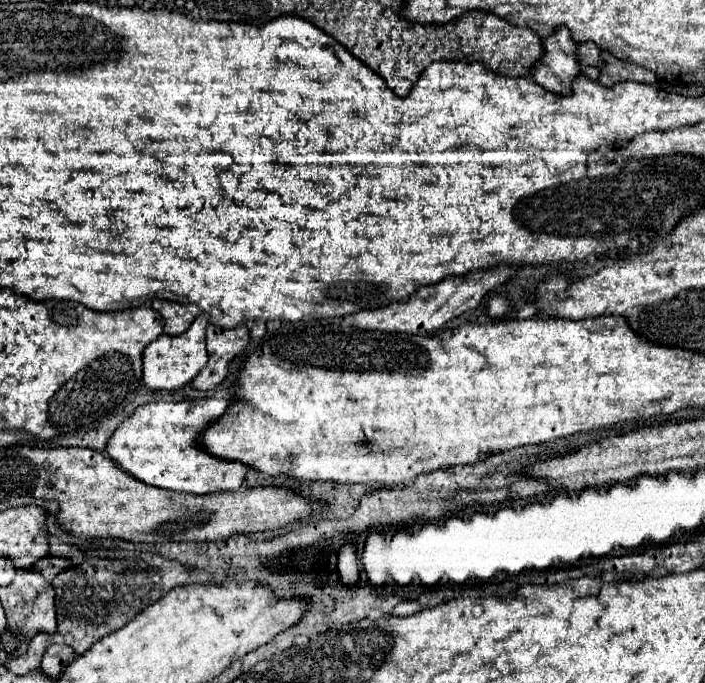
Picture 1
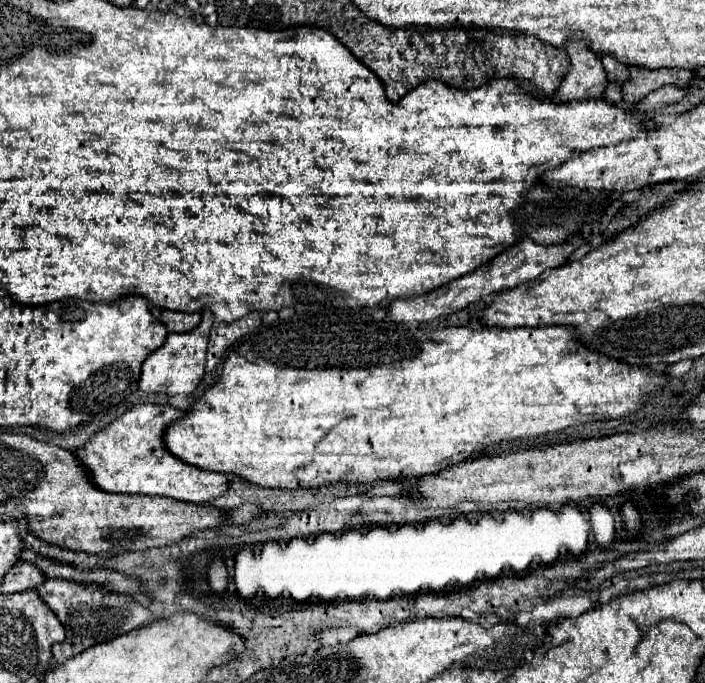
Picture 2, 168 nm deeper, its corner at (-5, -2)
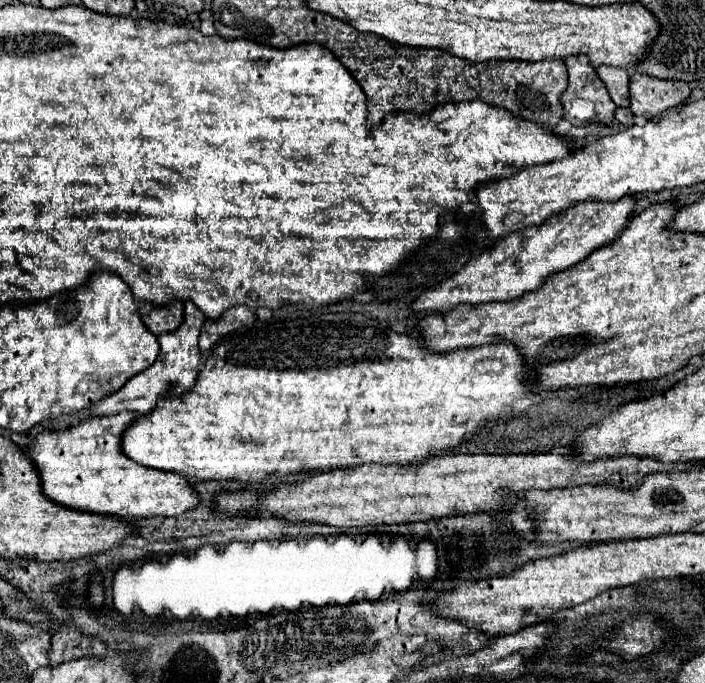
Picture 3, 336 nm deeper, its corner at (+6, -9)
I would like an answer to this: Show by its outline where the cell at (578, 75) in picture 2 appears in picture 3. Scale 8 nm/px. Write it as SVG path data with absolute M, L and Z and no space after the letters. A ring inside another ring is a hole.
M587 56L565 58L569 72L569 86L563 94L564 118L573 123L584 123L591 119L611 126L615 122L617 106L609 98L609 92Z

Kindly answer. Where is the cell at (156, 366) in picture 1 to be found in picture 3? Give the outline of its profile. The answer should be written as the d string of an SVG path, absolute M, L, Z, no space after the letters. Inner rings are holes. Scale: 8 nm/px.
M185 302L185 320L181 324L181 328L177 328L177 332L169 332L165 336L159 336L159 344L161 344L161 352L155 360L155 364L151 368L147 368L145 372L133 376L125 388L113 392L113 396L107 396L105 400L99 400L97 404L91 404L89 412L91 416L103 416L103 414L117 414L117 412L137 412L137 414L147 414L151 412L151 408L155 408L157 400L161 398L161 394L165 394L169 388L175 388L175 394L179 396L181 392L187 392L193 388L195 378L197 378L197 370L199 370L199 332L201 326L205 322L205 314L195 306Z

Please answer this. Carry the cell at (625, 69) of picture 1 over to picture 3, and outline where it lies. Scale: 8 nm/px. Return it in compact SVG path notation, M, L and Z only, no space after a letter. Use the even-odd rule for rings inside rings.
M635 74L631 80L631 112L637 118L653 118L689 98L689 86L681 80L657 80Z

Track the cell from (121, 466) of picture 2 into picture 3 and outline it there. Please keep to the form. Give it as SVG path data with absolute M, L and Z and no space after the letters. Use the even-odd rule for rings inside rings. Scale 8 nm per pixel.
M115 414L89 418L67 430L47 430L25 448L33 466L41 476L41 490L55 504L117 516L117 518L149 518L149 516L179 516L199 504L199 496L183 476L141 466L121 452L121 434L137 414Z

